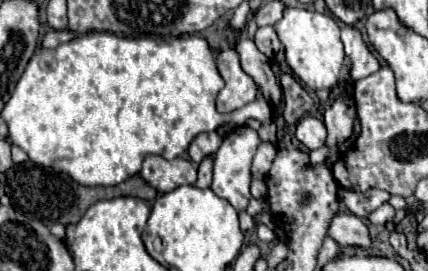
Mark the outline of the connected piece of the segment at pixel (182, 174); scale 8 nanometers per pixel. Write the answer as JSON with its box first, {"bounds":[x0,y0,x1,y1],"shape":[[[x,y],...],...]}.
{"bounds":[140,156,196,192],"shape":[[[148,156],[142,164],[140,176],[158,192],[172,192],[178,186],[196,182],[196,168],[184,158],[164,160],[162,156]]]}

